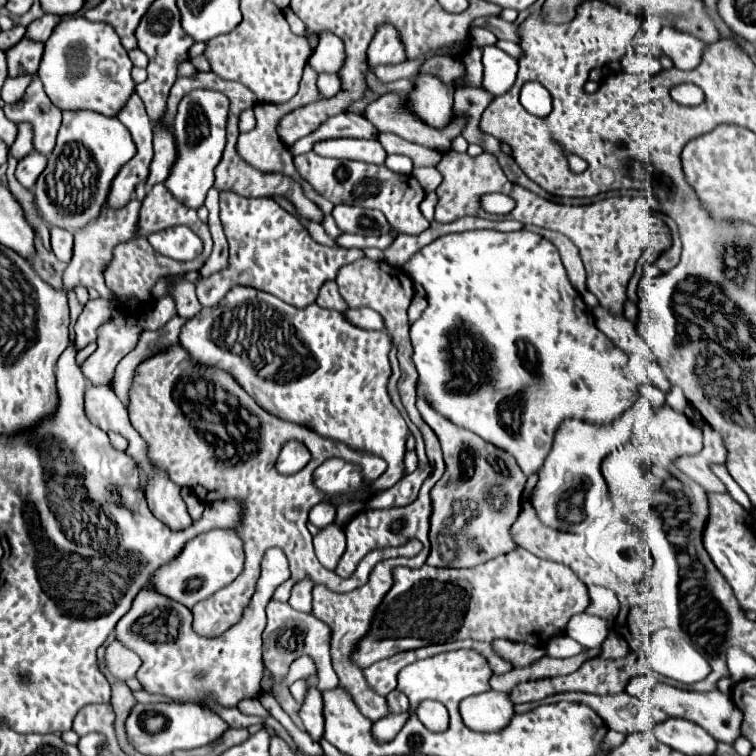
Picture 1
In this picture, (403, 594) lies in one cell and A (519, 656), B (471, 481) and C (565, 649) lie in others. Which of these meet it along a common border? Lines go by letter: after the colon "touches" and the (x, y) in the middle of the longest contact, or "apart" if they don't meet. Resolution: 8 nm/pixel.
A: touches (519, 642)
B: touches (471, 567)
C: touches (551, 639)

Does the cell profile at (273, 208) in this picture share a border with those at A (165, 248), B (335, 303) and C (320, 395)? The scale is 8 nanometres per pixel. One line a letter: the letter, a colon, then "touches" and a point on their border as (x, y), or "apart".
A: apart
B: touches (321, 288)
C: touches (262, 291)

